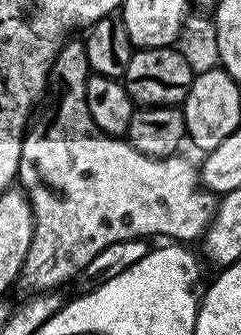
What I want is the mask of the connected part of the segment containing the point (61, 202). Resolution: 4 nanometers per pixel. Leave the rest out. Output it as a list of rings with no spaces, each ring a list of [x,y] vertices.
[[[68,41],[57,53],[47,78],[45,98],[42,100],[37,114],[32,118],[27,128],[27,134],[23,136],[23,144],[21,145],[21,161],[19,162],[17,183],[31,205],[33,235],[32,244],[29,245],[28,256],[25,257],[17,283],[19,287],[23,286],[27,293],[38,293],[62,288],[64,286],[62,283],[67,283],[74,275],[81,274],[102,251],[109,250],[114,243],[127,243],[130,239],[147,239],[150,235],[168,235],[171,238],[168,240],[171,241],[191,241],[187,239],[199,241],[202,240],[203,234],[209,229],[211,222],[215,220],[216,196],[204,187],[200,168],[196,164],[194,167],[183,156],[183,153],[170,155],[167,159],[154,159],[137,149],[133,149],[133,145],[127,142],[126,138],[117,135],[107,135],[97,127],[97,121],[93,121],[93,117],[89,115],[89,101],[87,100],[87,79],[93,73],[89,65],[87,48],[82,42],[75,42]]]

